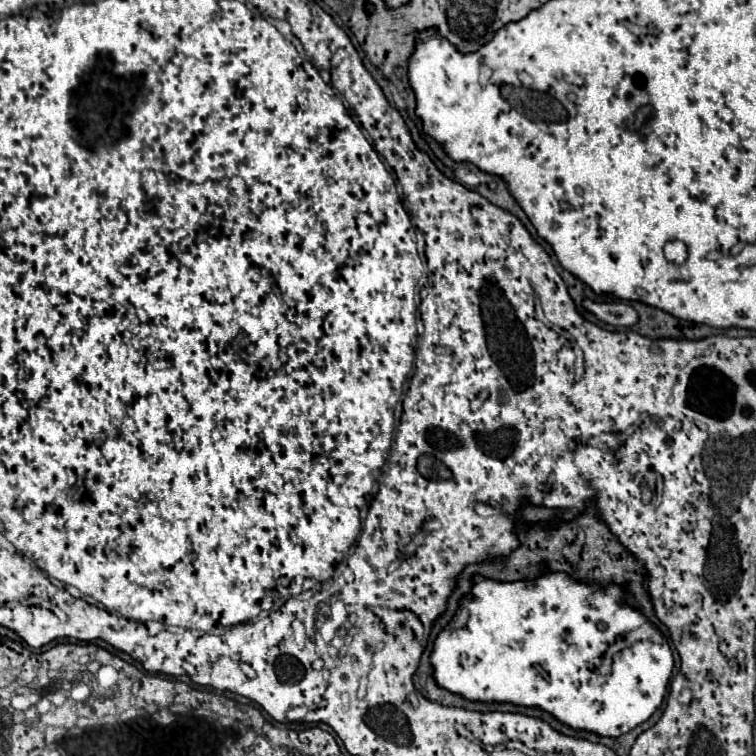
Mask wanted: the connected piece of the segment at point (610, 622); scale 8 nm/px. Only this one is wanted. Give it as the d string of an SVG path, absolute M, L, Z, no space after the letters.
M543 571L535 581L497 581L489 577L475 575L471 591L465 595L465 609L469 613L463 627L457 627L449 623L443 631L439 631L437 639L433 641L433 651L429 655L429 663L433 667L433 679L441 689L447 689L455 695L461 695L469 701L481 701L481 703L511 703L511 705L523 705L523 707L537 707L553 715L559 723L581 729L589 733L597 733L601 737L621 737L647 721L663 703L663 697L667 693L667 683L670 683L673 671L673 653L667 643L651 643L651 641L639 641L629 649L623 649L615 653L611 673L601 675L601 665L605 659L607 649L623 635L627 635L633 629L639 629L647 619L639 609L631 609L631 605L623 605L623 585L579 585L575 577L567 577L567 573L555 573L555 571Z

